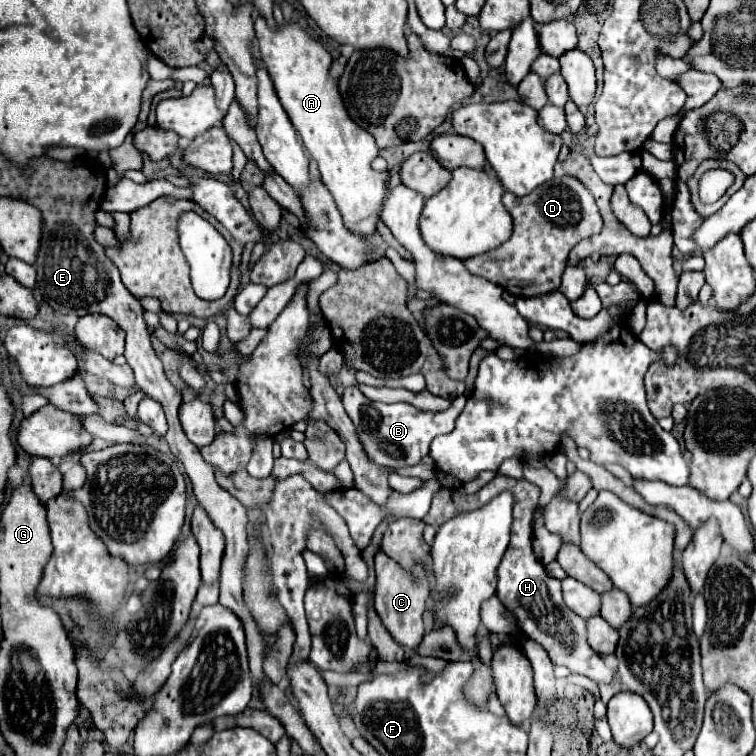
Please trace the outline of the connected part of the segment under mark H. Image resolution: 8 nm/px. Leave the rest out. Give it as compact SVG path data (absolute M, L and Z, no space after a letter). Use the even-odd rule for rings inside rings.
M496 475L488 483L488 487L482 487L474 495L462 495L458 491L450 491L450 489L442 487L434 495L432 507L430 507L428 515L424 517L424 521L428 525L442 525L448 519L448 503L486 503L488 501L488 489L500 489L500 491L512 489L512 493L514 493L512 537L510 537L510 545L508 545L508 549L506 549L506 553L500 561L500 567L498 567L496 595L500 597L504 607L516 617L518 627L522 629L522 633L548 651L550 661L554 665L564 665L572 673L590 677L596 683L610 683L612 677L614 677L614 671L588 645L588 641L586 641L586 621L566 607L566 603L562 601L560 581L550 577L544 571L544 565L536 559L536 555L532 551L532 515L534 515L538 497L540 497L540 487L528 483L526 479L516 481L516 479L510 479L510 477L504 477L504 475Z

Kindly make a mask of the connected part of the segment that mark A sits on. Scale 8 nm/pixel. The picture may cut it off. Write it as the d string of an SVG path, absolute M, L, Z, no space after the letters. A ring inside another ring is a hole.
M258 15L256 35L260 41L260 59L274 83L276 95L300 133L306 151L316 161L322 183L332 193L346 227L370 237L376 231L376 217L384 201L388 173L374 173L370 167L372 159L378 155L378 147L372 135L358 127L344 109L338 81L330 75L332 55L294 21L272 31L266 19Z

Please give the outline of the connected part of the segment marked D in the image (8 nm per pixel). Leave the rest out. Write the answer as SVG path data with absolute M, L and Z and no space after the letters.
M562 177L550 179L526 197L506 193L502 203L514 219L512 237L488 253L464 259L466 269L500 285L514 297L536 297L556 291L570 249L582 239L596 235L602 227L594 197L578 179Z

